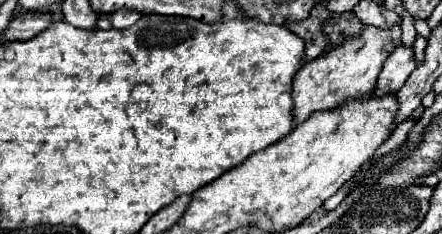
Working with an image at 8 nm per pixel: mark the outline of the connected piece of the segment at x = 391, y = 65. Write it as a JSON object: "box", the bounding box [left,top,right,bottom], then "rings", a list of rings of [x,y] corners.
{"box":[373,44,417,98],"rings":[[[399,44],[385,60],[383,70],[379,74],[379,80],[377,80],[377,86],[373,90],[373,96],[381,98],[385,94],[395,94],[405,84],[405,80],[415,70],[415,66],[417,64],[413,58],[413,50]]]}

